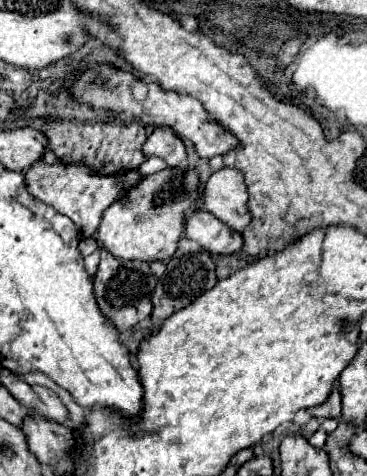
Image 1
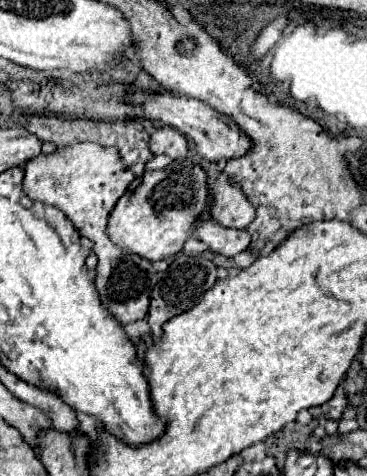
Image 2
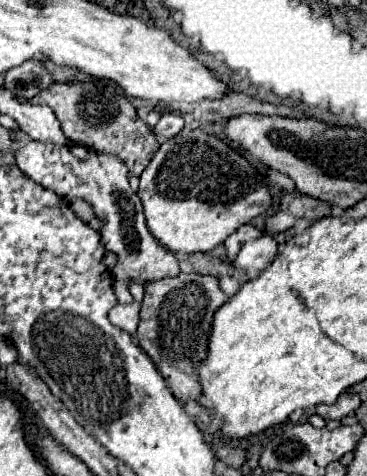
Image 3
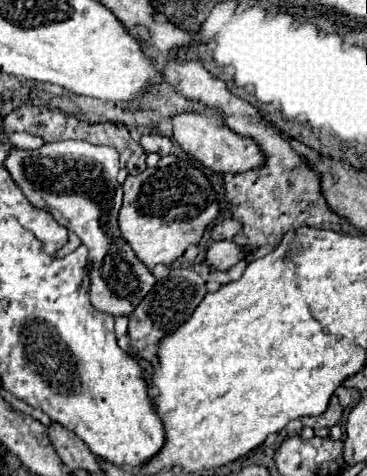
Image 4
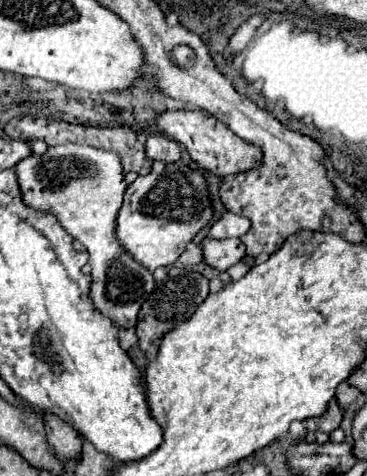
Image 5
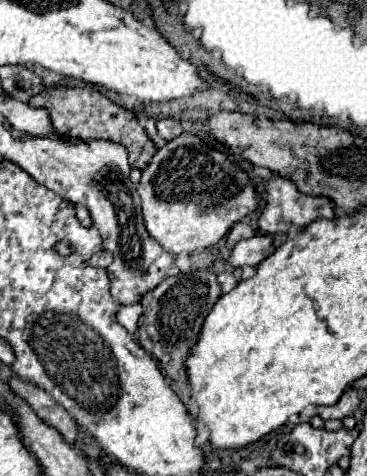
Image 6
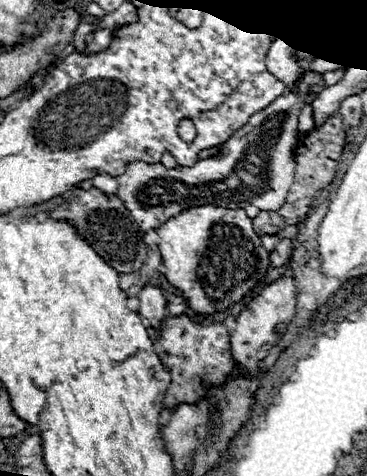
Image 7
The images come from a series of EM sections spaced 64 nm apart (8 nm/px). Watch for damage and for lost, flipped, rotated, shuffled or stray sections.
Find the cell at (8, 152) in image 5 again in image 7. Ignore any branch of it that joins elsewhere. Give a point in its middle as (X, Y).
(281, 61)

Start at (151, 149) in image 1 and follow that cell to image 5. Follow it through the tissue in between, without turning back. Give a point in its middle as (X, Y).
(160, 149)

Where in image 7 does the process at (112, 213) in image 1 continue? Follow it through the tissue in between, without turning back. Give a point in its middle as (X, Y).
(212, 255)

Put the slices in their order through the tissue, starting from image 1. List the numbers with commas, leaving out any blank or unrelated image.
1, 2, 5, 4, 7, 6, 3

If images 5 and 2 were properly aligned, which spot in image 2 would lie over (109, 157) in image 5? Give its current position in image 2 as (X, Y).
(115, 148)

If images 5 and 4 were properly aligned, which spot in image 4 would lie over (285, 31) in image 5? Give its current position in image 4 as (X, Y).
(278, 28)

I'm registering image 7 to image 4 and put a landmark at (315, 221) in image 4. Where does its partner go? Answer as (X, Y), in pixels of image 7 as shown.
(173, 393)

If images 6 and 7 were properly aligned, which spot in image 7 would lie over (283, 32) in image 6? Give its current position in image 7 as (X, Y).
(358, 383)

